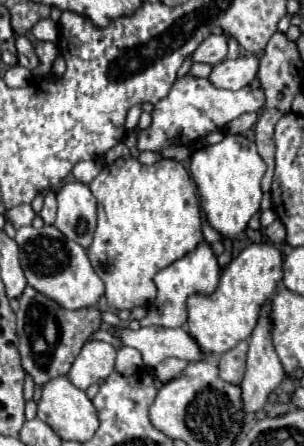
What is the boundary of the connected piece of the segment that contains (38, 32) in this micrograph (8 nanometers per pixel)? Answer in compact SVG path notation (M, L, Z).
M40 20L34 28L32 34L36 40L46 40L46 42L56 42L58 40L58 26L52 24L52 20Z

